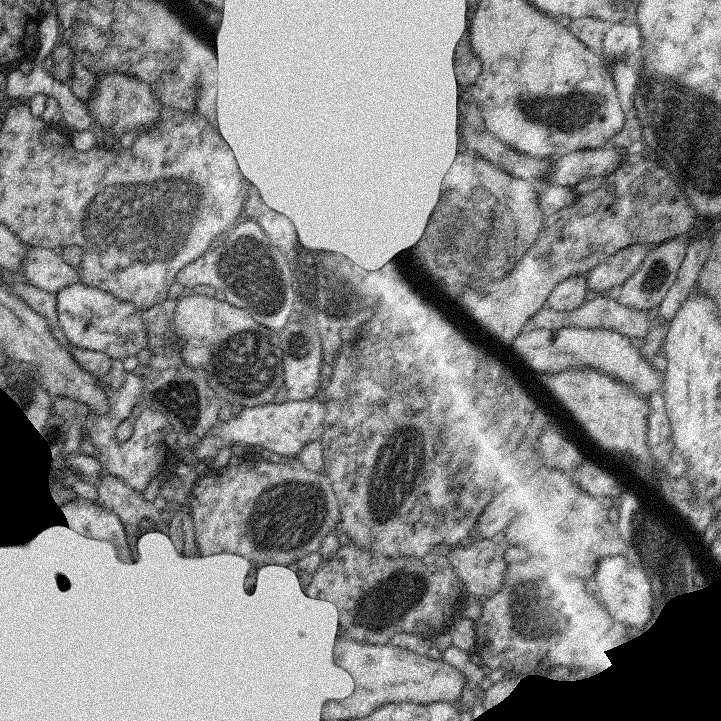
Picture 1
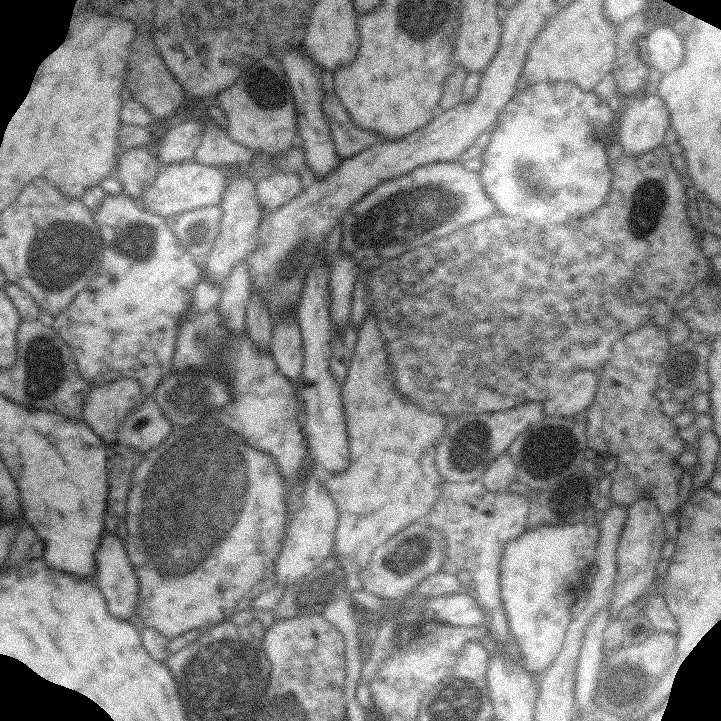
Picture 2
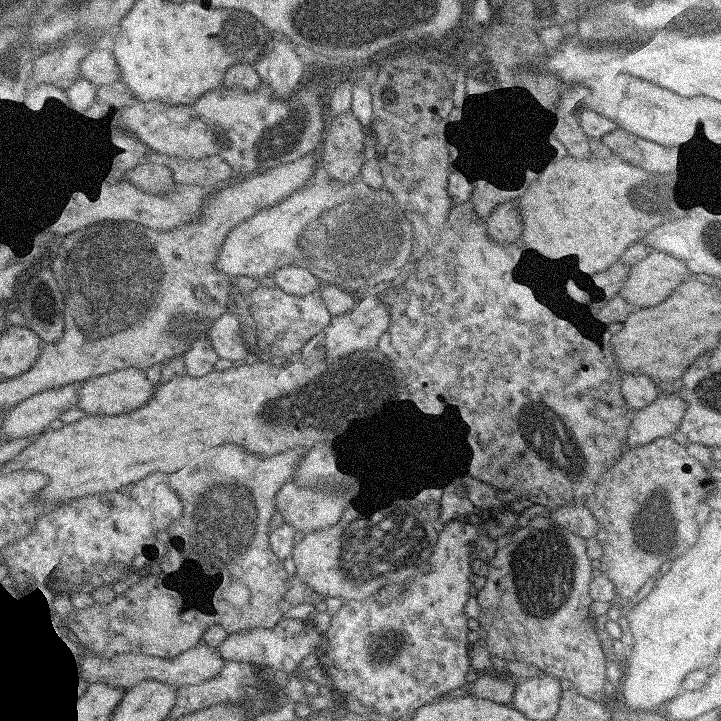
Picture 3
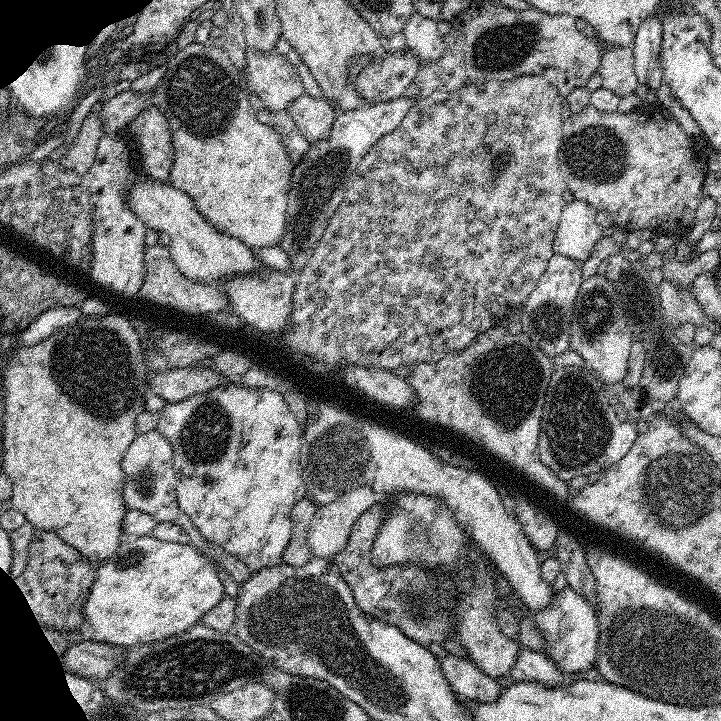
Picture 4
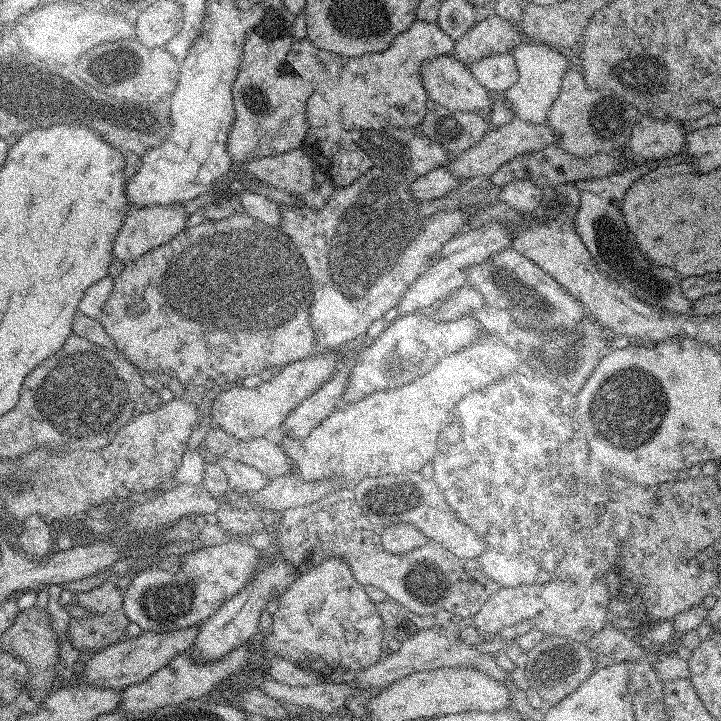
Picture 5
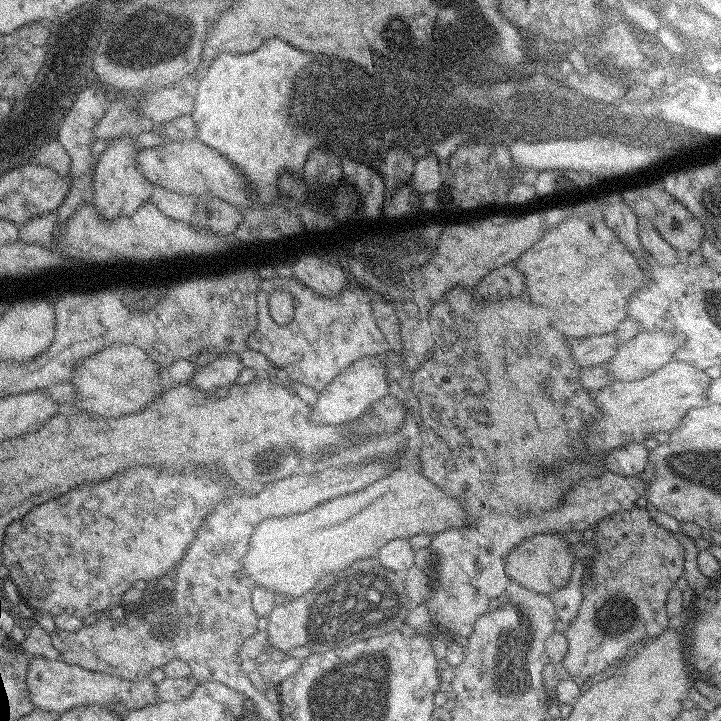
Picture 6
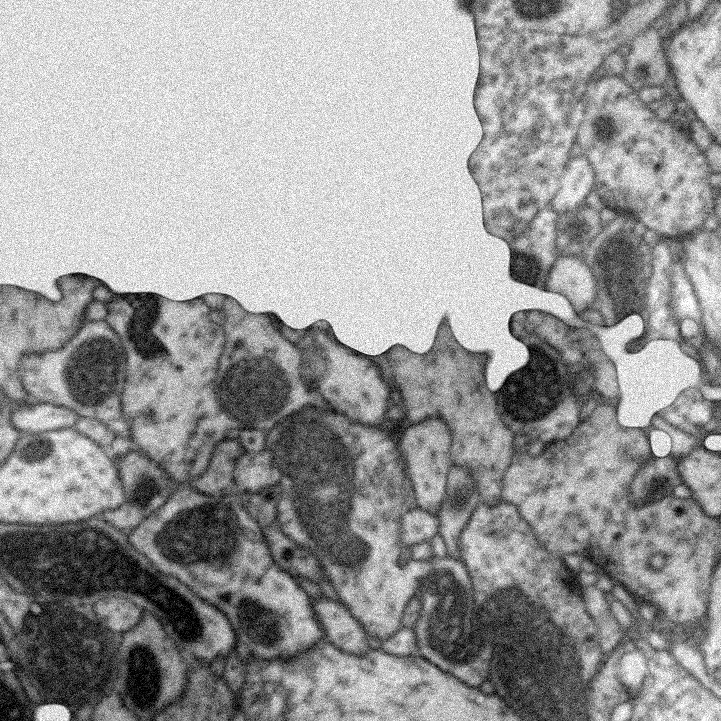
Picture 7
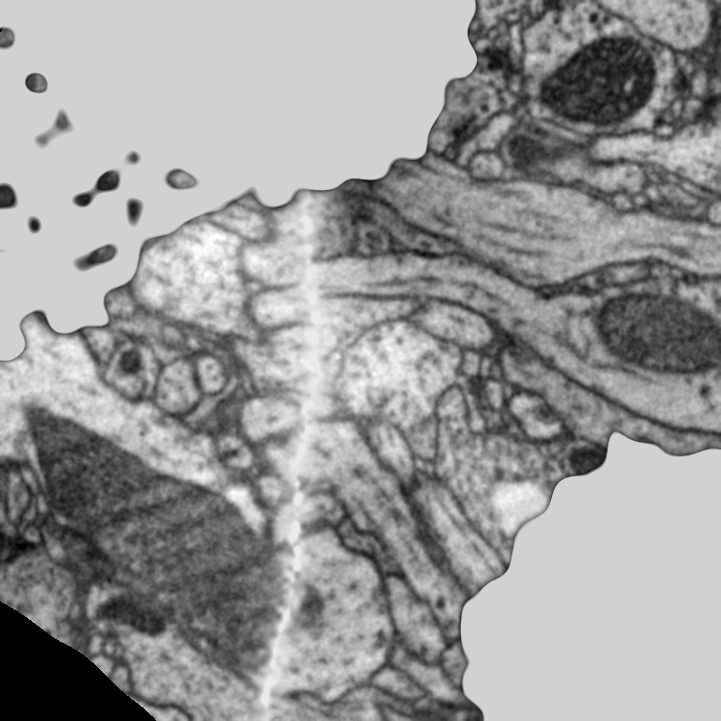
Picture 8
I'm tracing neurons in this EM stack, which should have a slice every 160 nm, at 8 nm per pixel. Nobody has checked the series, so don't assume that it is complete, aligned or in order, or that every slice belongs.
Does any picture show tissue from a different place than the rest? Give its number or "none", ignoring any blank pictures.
none

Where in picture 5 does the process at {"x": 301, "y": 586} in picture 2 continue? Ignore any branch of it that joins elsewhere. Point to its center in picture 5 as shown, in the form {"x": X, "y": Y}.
{"x": 260, "y": 454}

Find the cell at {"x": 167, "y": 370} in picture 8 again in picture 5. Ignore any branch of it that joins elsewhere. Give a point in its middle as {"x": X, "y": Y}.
{"x": 449, "y": 84}

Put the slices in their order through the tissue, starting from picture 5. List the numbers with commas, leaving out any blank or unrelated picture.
5, 2, 7, 4, 1, 3, 6, 8

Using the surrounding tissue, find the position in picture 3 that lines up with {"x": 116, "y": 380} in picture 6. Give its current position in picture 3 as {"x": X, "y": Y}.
{"x": 81, "y": 392}

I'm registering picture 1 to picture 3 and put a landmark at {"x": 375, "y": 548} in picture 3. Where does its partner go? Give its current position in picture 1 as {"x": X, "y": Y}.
{"x": 216, "y": 355}

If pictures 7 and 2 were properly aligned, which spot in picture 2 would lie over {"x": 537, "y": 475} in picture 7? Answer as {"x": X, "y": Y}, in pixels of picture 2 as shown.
{"x": 374, "y": 633}

